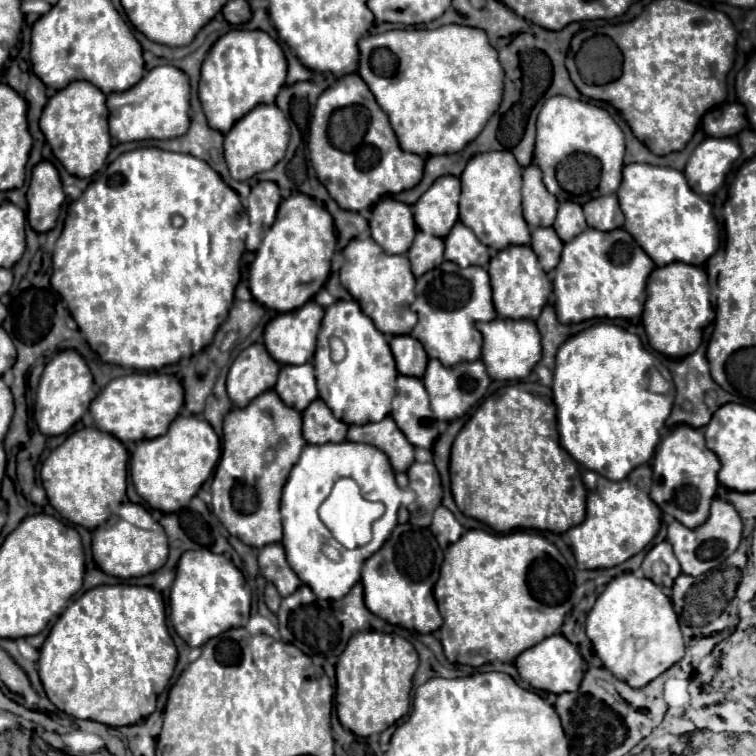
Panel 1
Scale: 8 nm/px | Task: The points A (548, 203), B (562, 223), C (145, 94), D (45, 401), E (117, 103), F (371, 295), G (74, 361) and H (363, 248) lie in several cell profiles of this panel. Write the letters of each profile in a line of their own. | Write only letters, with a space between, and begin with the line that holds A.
A
B
C E
D G
F H

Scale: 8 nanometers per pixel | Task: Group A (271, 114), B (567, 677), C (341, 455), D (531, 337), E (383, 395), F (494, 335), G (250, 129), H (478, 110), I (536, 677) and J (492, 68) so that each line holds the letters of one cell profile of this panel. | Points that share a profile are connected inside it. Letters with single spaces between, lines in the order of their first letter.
A G
B I
C
D F
E
H J

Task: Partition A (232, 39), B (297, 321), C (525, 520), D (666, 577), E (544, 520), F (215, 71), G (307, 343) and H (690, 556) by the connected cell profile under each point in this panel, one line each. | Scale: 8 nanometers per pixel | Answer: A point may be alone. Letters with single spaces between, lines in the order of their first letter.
A F
B G
C E
D
H

